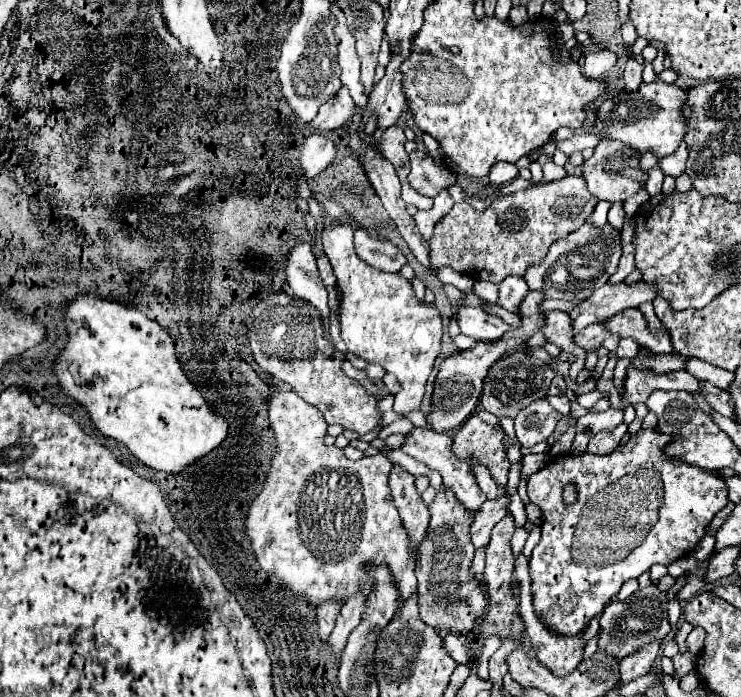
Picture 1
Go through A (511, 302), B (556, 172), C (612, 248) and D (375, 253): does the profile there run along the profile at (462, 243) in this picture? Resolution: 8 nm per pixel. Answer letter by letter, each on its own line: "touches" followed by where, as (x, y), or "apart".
A: touches (509, 276)
B: touches (554, 180)
C: touches (550, 247)
D: apart

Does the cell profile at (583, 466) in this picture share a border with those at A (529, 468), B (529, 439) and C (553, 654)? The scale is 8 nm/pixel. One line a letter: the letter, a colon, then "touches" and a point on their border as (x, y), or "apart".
A: touches (540, 469)
B: apart
C: touches (538, 613)

